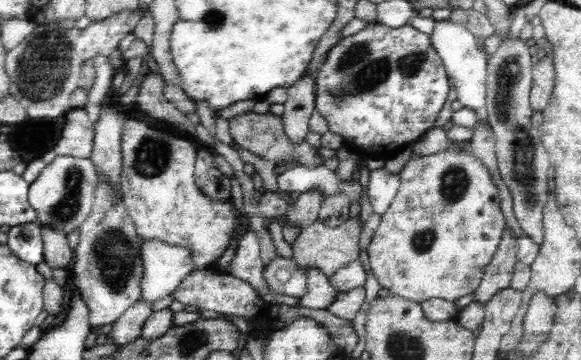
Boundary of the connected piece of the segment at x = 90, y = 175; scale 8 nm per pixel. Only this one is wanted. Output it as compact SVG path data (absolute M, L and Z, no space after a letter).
M56 156L50 164L46 165L41 171L38 178L29 184L28 198L31 207L38 214L38 222L41 226L47 226L52 230L63 232L68 235L72 230L77 228L86 220L91 213L92 205L95 202L95 188L98 182L97 172L91 158L74 158Z

